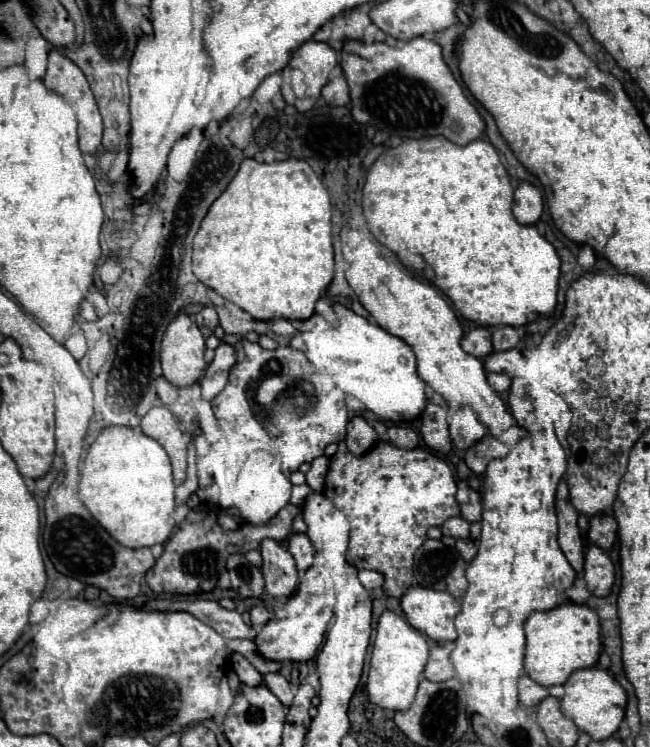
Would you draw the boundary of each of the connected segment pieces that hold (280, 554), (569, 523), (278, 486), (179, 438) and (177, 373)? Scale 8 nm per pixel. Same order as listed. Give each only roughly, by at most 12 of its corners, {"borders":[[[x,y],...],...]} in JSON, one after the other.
{"borders":[[[264,540],[262,574],[272,598],[294,594],[298,570],[292,554]],[[564,480],[556,492],[558,544],[582,576],[584,546],[578,512]],[[256,450],[244,462],[232,504],[246,522],[270,522],[292,484],[280,460]],[[158,406],[140,428],[168,452],[174,484],[186,480],[188,436]],[[186,314],[160,348],[164,378],[178,388],[206,370],[204,336]]]}

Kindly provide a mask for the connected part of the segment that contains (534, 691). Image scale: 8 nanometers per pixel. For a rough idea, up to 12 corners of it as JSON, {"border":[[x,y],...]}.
{"border":[[520,676],[518,692],[522,706],[536,706],[548,690],[530,676]]}

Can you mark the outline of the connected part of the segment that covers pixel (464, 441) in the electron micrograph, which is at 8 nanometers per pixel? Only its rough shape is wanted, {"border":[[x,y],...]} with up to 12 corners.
{"border":[[466,406],[450,420],[450,438],[468,450],[486,426]]}

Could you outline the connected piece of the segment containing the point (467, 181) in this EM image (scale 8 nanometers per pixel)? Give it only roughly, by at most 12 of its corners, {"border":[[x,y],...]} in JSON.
{"border":[[486,140],[387,148],[374,238],[481,326],[550,316],[554,246]]}

